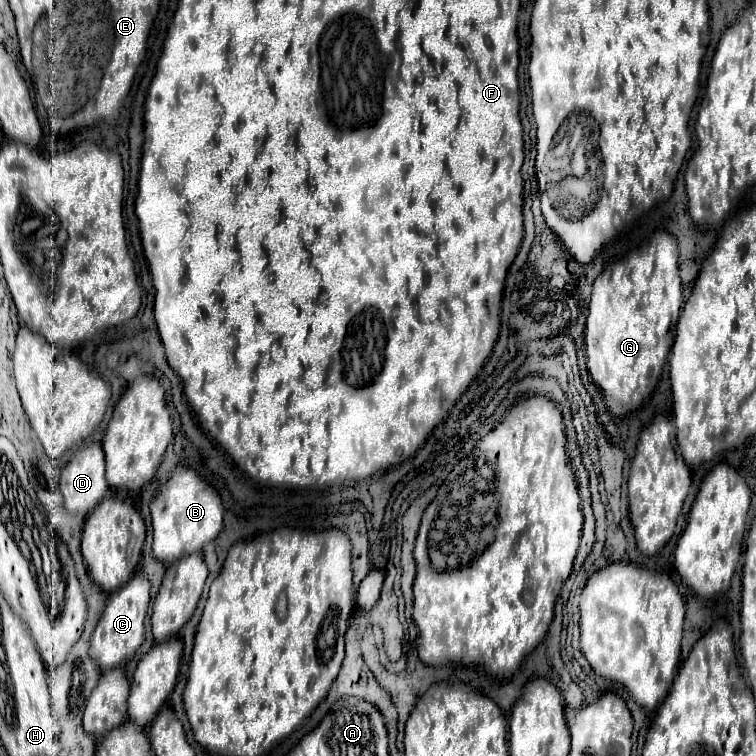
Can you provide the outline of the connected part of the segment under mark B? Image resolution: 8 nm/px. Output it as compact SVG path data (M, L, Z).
M178 465L152 499L150 515L154 535L152 551L156 559L172 563L182 555L202 551L204 543L212 541L220 533L224 507L220 493L208 481L204 481L192 467Z

